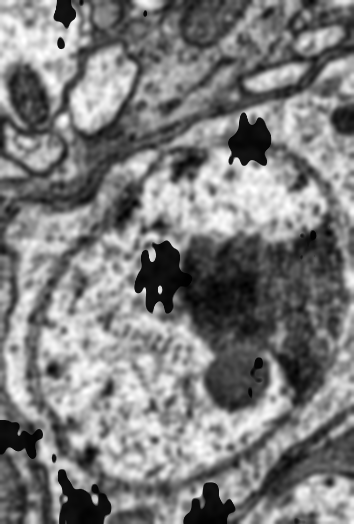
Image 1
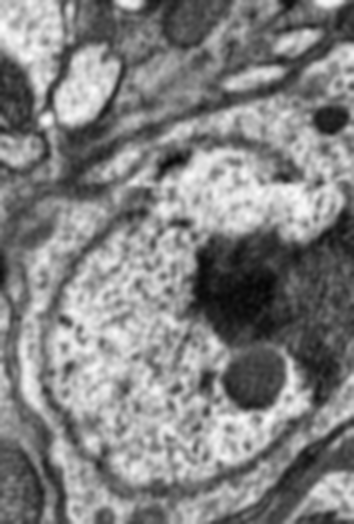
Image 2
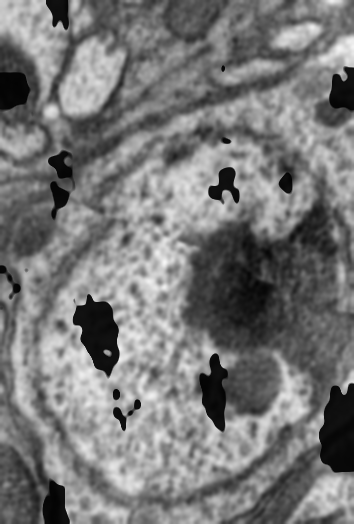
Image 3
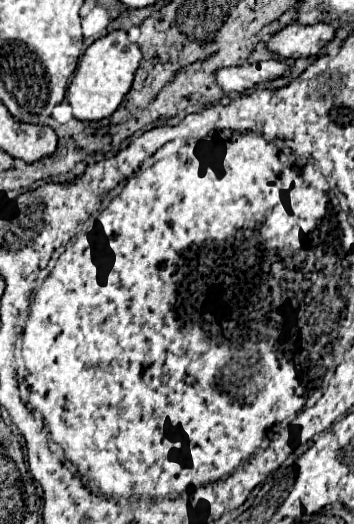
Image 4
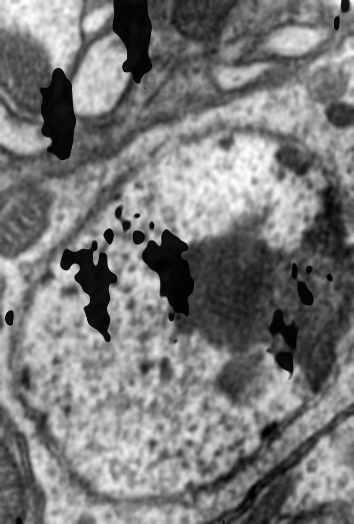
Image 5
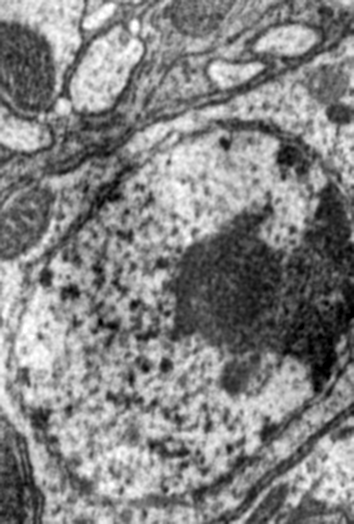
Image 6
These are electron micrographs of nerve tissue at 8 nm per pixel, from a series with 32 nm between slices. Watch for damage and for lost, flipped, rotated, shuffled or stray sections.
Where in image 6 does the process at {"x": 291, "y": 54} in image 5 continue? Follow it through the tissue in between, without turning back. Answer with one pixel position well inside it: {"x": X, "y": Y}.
{"x": 288, "y": 41}

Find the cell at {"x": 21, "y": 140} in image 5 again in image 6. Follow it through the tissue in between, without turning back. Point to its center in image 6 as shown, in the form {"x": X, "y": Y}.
{"x": 21, "y": 136}

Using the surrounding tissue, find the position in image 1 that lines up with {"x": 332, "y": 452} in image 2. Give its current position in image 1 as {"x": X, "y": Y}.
{"x": 316, "y": 453}

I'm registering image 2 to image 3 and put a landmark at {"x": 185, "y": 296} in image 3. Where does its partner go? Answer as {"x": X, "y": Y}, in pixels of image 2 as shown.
{"x": 189, "y": 290}

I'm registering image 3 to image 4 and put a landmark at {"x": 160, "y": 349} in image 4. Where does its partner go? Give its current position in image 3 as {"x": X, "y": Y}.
{"x": 172, "y": 354}

